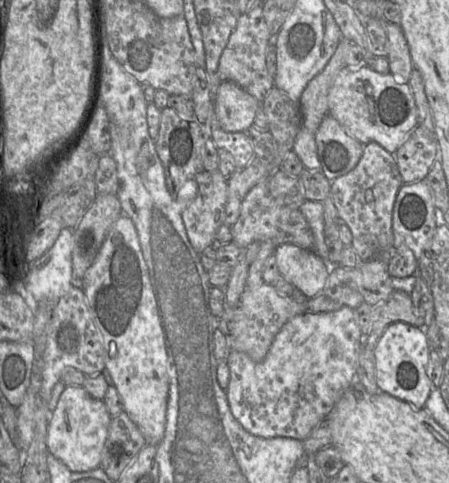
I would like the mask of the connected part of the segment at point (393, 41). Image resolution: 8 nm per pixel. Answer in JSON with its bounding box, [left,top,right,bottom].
[386,23,413,83]

